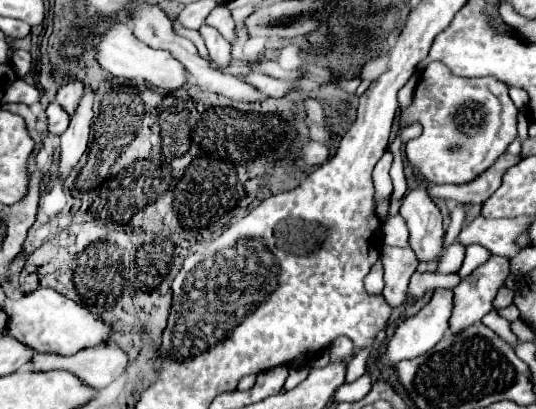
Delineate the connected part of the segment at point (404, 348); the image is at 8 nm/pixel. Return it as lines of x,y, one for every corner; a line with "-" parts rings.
437,288
433,290
433,296
431,300
415,314
411,316
409,320
401,322
393,340
387,344
387,350
383,354
383,360
387,366
393,366
405,358
415,358
415,356
421,356
425,354
429,348
433,348
441,338
443,334
447,332
449,328
449,316
453,314
453,292
447,290
447,288

